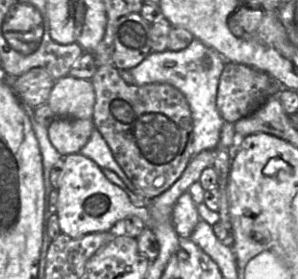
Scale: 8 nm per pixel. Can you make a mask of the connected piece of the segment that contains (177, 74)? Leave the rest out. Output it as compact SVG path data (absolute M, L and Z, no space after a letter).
M193 38L181 51L165 50L151 52L140 64L129 69L136 86L150 83L169 84L177 88L188 101L193 124L192 157L203 150L215 149L220 141L220 132L224 123L217 105L217 91L225 60L215 50L200 40Z

